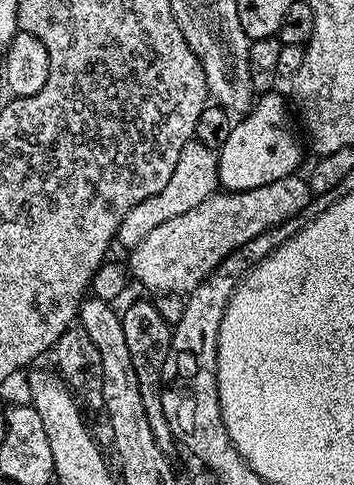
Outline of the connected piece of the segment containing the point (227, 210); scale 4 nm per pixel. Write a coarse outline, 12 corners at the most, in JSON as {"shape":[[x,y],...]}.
{"shape":[[299,176],[212,193],[128,254],[154,295],[187,295],[231,251],[305,210]]}

